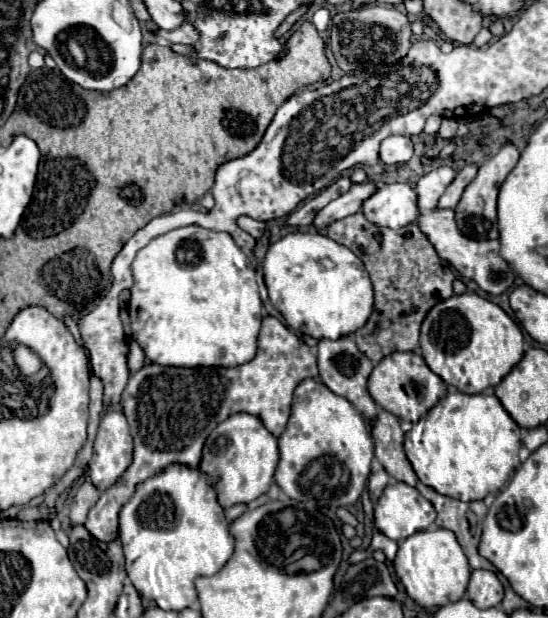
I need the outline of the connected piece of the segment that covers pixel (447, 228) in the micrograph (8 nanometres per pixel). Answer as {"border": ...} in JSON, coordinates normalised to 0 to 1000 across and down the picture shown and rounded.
{"border":[[[794,337],[779,346],[765,346],[757,362],[779,382],[779,388],[790,395],[790,401],[797,405],[797,411],[812,424],[819,424],[841,447],[849,447],[856,453],[867,453],[874,460],[874,466],[881,466],[885,472],[907,479],[907,476],[918,476],[936,460],[940,443],[929,434],[929,427],[911,414],[911,388],[870,392],[870,388],[849,385],[830,366],[827,340],[797,340]]]}

